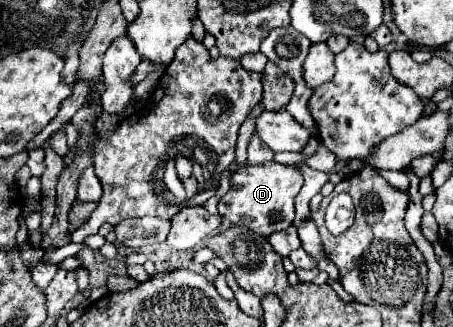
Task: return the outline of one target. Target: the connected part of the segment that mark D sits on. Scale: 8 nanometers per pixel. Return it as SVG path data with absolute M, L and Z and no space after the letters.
M264 162L262 166L242 166L232 174L230 190L220 198L220 214L236 226L248 226L250 230L270 236L272 232L286 230L292 226L294 210L292 202L304 184L304 176L296 166L286 166L278 162Z

